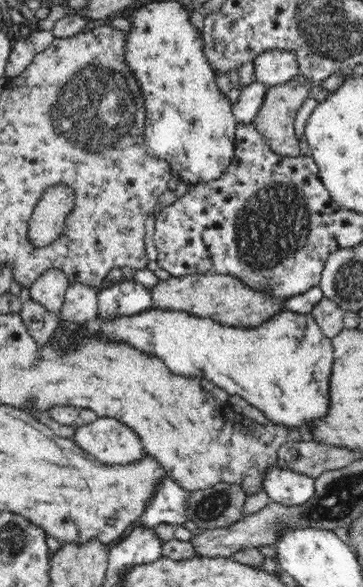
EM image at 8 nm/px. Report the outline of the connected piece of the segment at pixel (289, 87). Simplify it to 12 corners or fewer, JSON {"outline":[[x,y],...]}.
{"outline":[[314,84],[270,87],[252,123],[274,153],[300,155],[296,112]]}

